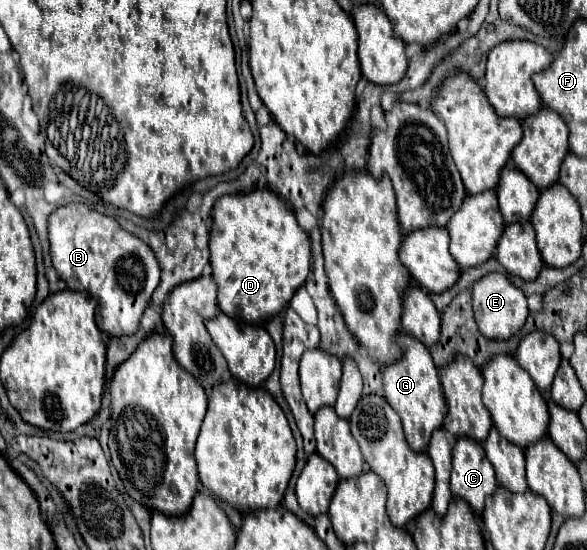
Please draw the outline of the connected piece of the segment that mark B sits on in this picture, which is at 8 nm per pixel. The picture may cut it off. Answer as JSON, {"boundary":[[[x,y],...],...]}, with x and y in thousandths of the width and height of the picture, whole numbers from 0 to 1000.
{"boundary":[[[116,369],[109,376],[99,376],[85,391],[82,409],[82,435],[85,435],[85,464],[92,489],[99,500],[116,515],[126,529],[150,529],[153,536],[167,540],[167,595],[170,602],[184,609],[228,609],[239,595],[239,580],[245,562],[252,558],[252,547],[269,522],[273,511],[273,485],[262,467],[262,456],[232,427],[208,416],[191,395],[170,391],[167,384],[157,384],[143,369]]]}

